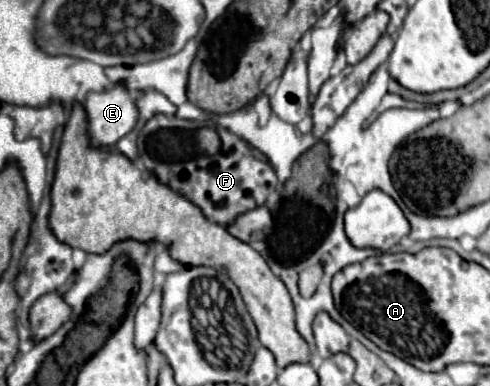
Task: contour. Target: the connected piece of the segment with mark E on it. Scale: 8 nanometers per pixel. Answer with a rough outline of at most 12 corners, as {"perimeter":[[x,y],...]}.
{"perimeter":[[125,83],[89,93],[91,145],[115,145],[139,119]]}

